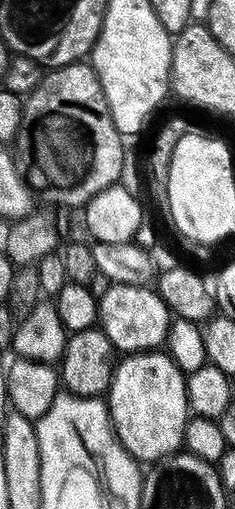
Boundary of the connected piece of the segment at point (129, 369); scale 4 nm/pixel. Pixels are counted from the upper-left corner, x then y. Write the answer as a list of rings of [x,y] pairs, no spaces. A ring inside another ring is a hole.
[[[160,350],[128,354],[117,363],[112,385],[106,393],[108,418],[120,445],[133,460],[159,462],[181,451],[190,419],[185,379],[185,373],[172,357]]]

